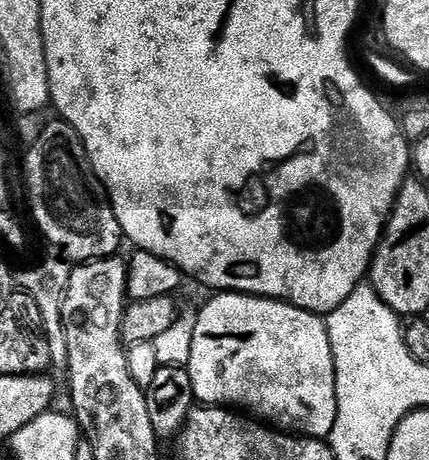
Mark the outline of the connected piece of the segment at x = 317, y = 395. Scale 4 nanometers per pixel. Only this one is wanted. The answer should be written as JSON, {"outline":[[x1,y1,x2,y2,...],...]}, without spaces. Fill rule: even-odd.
{"outline":[[220,293,215,296,204,308,199,308,196,324,194,325,194,345,190,345,190,361,187,368,190,373,190,385,195,402,210,407,227,407,239,409,273,428,285,433,295,433,301,437,327,440,334,429,336,420,336,370,334,369,334,357,330,349,330,337,325,320,321,316,303,311,300,307,293,307,290,303,266,299,255,295,243,293]]}

